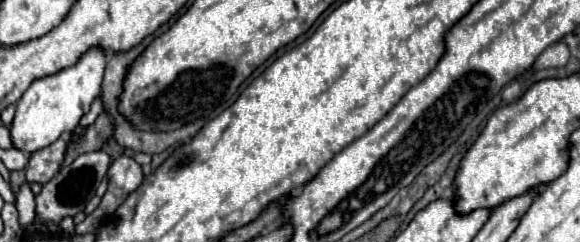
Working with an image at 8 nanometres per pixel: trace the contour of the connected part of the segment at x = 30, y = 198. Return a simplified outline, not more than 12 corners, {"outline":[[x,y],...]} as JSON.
{"outline":[[20,185],[16,209],[20,225],[34,223],[34,193]]}

